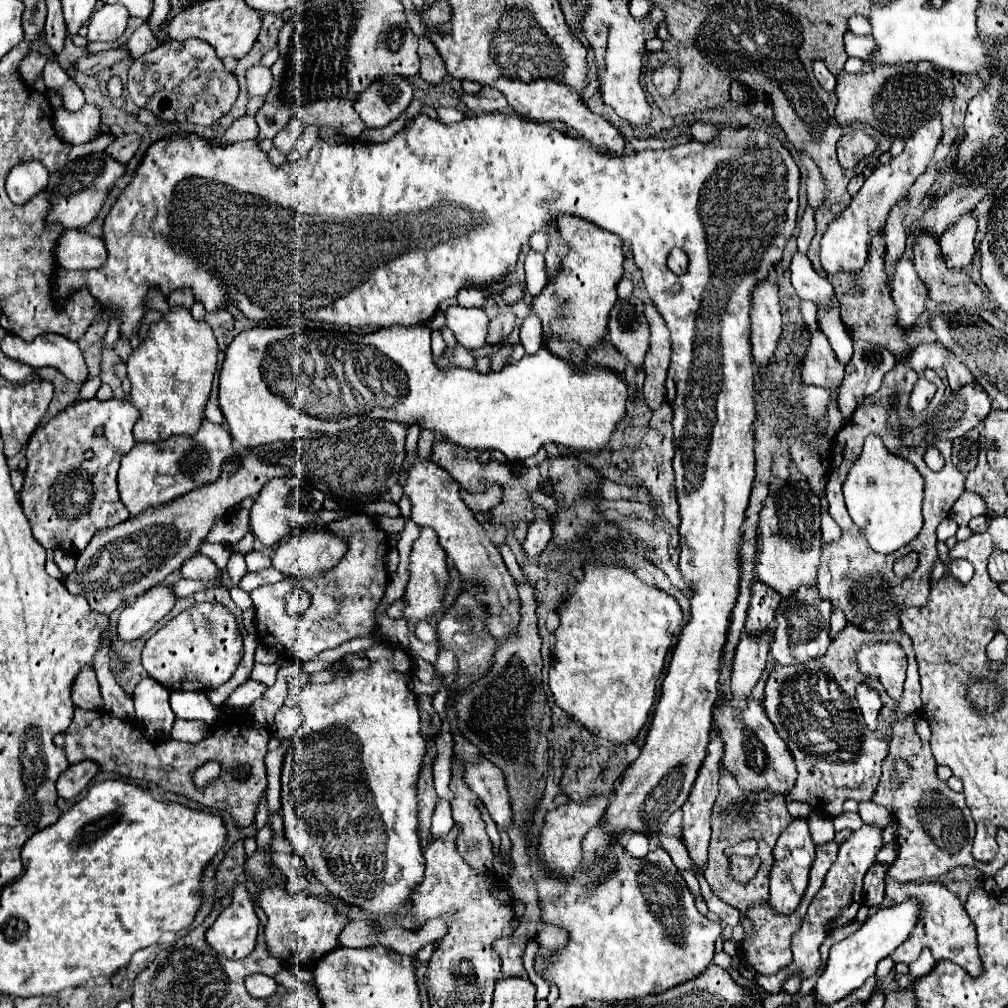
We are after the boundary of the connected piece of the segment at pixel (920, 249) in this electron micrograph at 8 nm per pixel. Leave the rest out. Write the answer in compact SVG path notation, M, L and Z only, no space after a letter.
M919 233L913 241L913 265L915 265L915 271L919 275L919 279L927 285L929 289L929 297L935 301L935 303L947 303L947 305L957 305L957 307L963 307L963 309L979 309L985 301L985 295L983 295L983 289L977 287L971 277L963 271L957 271L957 269L949 269L943 261L943 255L939 251L939 243L937 243L937 235L929 235L929 233Z

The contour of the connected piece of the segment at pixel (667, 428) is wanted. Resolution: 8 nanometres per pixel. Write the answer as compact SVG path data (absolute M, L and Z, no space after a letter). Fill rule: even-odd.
M663 403L661 407L653 412L650 427L661 431L667 438L673 438L673 427L672 427L672 409L667 403Z

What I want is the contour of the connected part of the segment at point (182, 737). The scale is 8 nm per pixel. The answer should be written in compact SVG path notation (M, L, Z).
M175 719L171 737L177 741L185 741L185 743L199 743L201 739L205 739L207 733L209 733L209 729L205 727L205 723Z

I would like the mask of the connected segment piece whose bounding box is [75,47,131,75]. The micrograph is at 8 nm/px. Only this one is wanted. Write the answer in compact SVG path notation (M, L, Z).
M115 47L115 49L107 49L107 51L101 51L101 53L83 57L83 59L75 65L75 69L83 71L83 73L95 75L95 73L99 73L99 71L103 71L103 69L109 69L109 67L121 63L123 59L129 59L129 57L131 57L129 49L125 49L125 47Z

